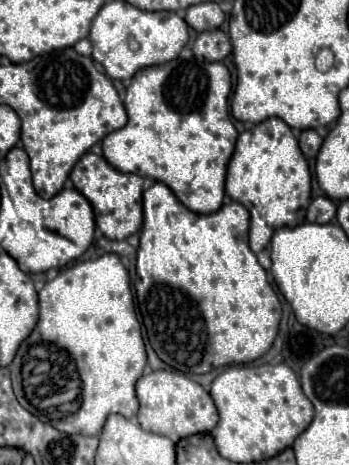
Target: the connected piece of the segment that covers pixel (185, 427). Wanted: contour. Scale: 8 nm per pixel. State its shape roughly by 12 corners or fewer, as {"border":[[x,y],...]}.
{"border":[[179,371],[137,381],[145,431],[175,443],[219,421],[211,395]]}

